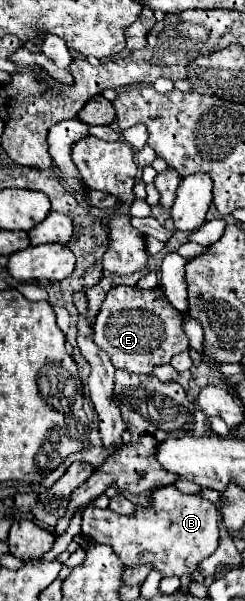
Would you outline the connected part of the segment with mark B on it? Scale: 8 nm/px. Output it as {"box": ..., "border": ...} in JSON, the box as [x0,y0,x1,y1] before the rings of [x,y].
{"box":[81,485,219,577],"border":[[[175,485],[159,487],[151,493],[151,505],[137,505],[133,515],[117,515],[117,511],[87,505],[83,511],[81,531],[99,543],[113,547],[115,555],[127,567],[151,565],[163,577],[193,573],[197,565],[217,549],[219,511],[217,505],[201,495],[185,495]]]}

